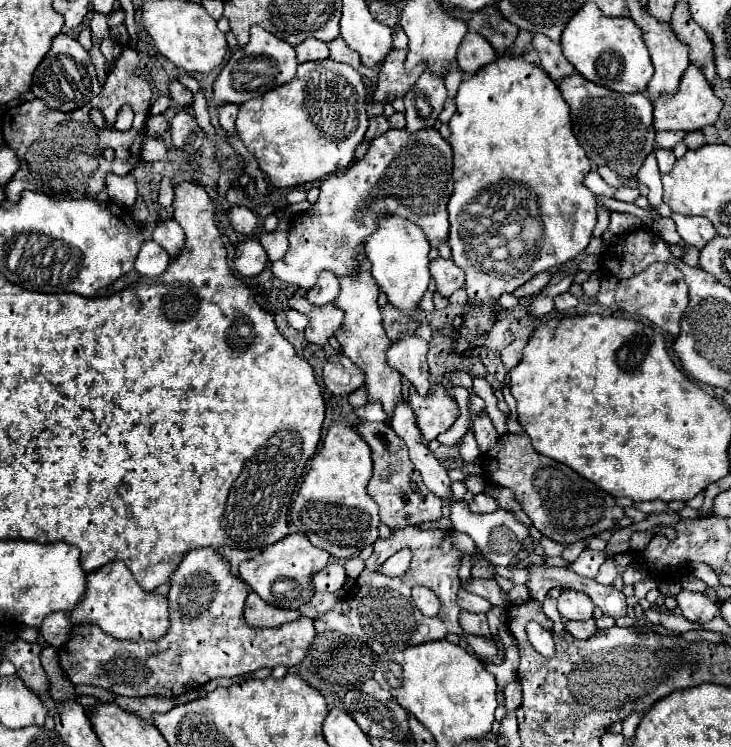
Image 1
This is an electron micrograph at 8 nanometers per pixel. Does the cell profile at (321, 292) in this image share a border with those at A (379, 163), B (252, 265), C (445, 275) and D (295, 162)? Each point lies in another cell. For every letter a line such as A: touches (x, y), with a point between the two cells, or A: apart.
A: touches (319, 275)
B: apart
C: apart
D: apart

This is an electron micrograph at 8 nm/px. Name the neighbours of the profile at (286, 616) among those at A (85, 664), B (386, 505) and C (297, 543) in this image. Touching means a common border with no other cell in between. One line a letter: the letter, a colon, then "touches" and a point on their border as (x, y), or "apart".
A: touches (263, 627)
B: apart
C: touches (272, 604)

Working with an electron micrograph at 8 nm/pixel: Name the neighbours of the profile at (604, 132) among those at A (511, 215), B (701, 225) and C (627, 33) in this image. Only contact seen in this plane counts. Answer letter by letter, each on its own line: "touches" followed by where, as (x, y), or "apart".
A: touches (571, 124)
B: apart
C: touches (605, 87)

